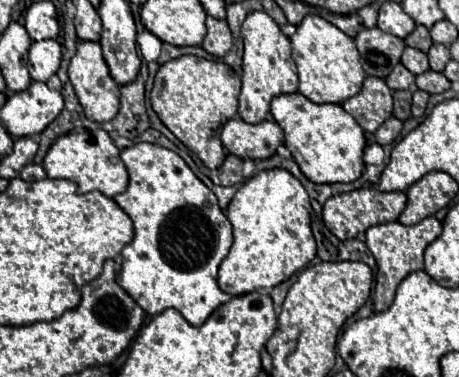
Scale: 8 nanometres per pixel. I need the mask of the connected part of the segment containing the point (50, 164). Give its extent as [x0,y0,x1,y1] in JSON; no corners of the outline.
[42,130,128,196]

